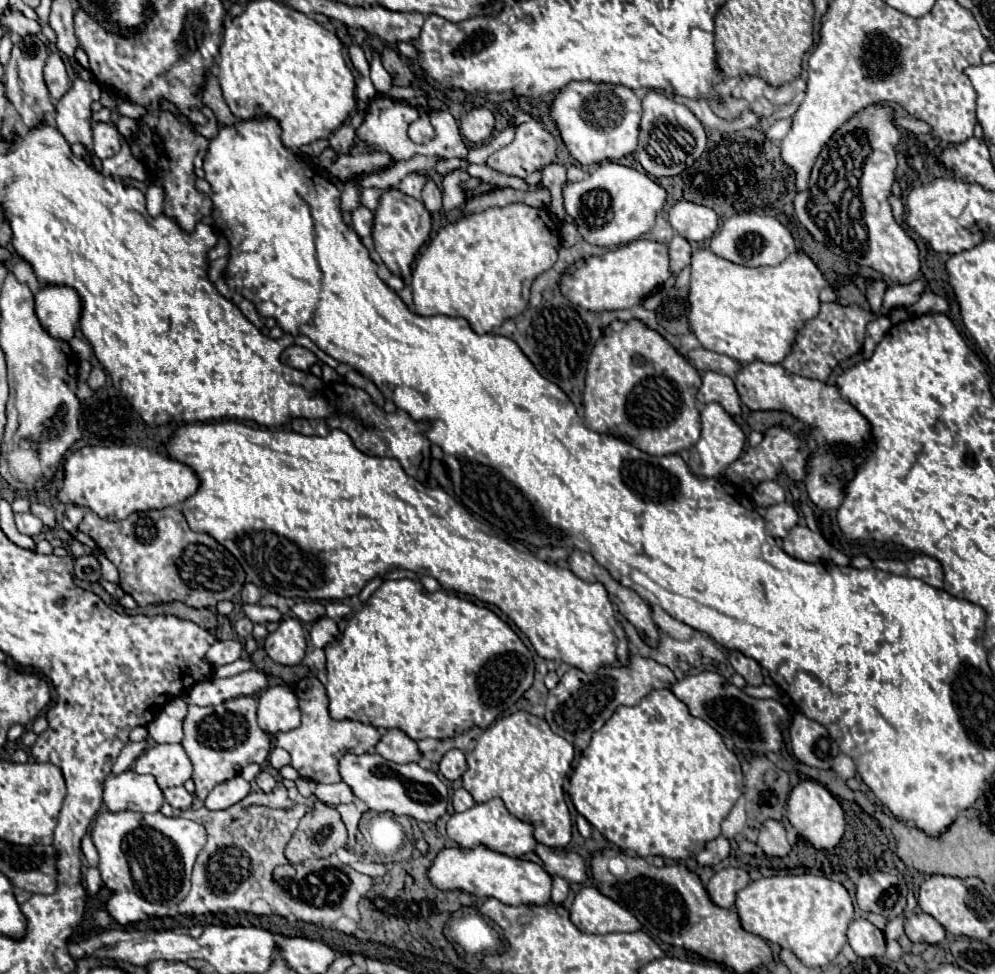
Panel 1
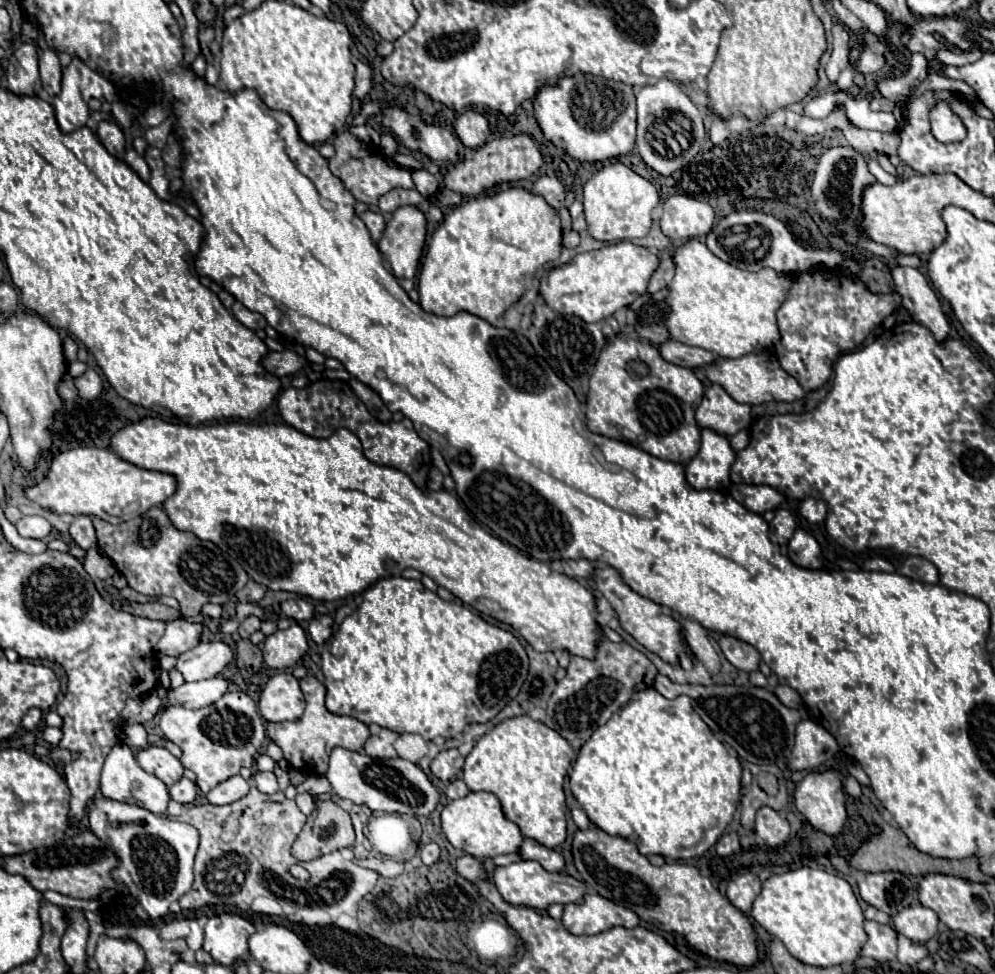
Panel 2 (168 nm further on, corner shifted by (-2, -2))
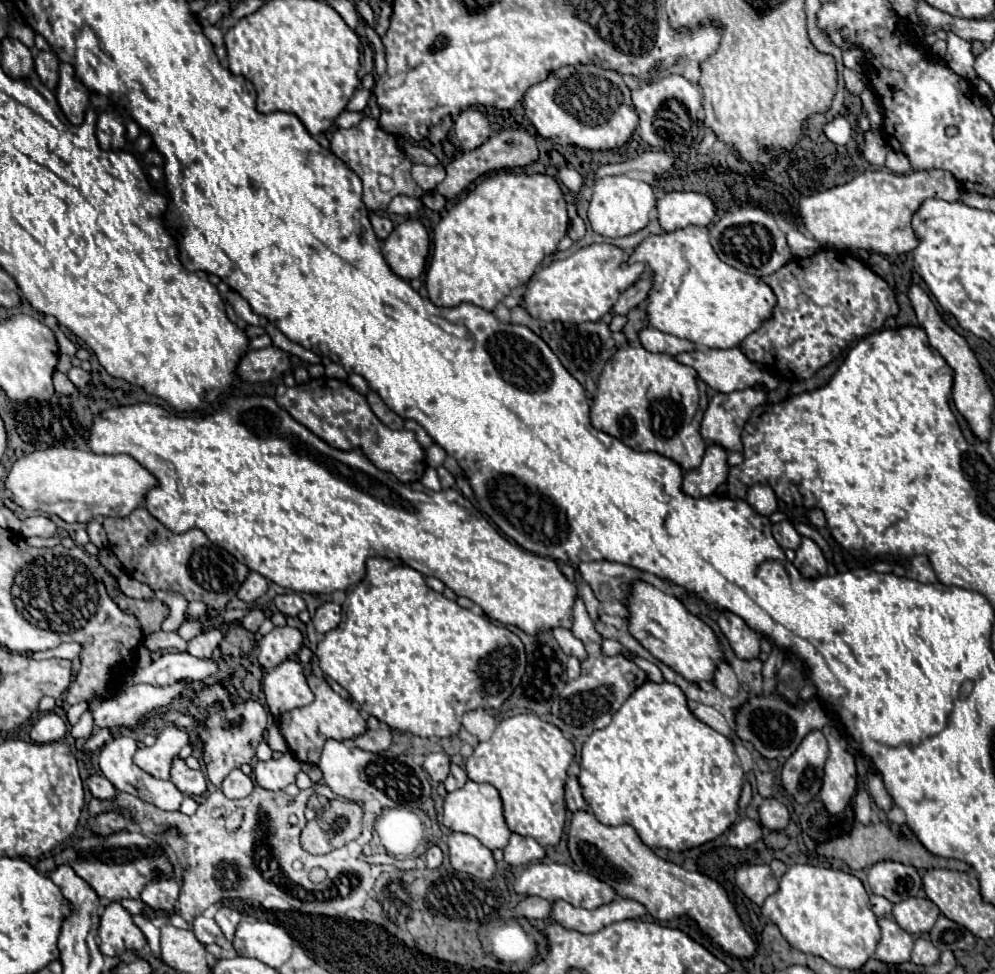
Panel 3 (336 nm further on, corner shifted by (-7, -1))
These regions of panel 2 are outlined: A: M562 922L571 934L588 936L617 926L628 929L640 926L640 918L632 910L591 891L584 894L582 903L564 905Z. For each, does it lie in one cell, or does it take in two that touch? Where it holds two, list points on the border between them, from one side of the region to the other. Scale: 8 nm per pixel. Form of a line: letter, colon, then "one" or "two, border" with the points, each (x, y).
A: one

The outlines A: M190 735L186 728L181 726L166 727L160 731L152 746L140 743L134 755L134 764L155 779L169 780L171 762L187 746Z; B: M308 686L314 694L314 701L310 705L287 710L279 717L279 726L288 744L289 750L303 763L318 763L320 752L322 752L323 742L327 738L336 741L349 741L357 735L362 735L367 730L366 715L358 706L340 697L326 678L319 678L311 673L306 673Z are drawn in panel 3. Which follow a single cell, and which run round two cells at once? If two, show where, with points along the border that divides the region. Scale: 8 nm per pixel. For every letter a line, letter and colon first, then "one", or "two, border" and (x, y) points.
A: one
B: one

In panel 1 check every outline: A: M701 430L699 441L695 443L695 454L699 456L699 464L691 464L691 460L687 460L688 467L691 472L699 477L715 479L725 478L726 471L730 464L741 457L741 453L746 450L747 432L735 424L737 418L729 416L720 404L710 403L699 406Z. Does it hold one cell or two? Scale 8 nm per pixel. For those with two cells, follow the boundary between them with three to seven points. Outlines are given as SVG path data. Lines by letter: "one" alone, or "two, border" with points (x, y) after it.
A: one

